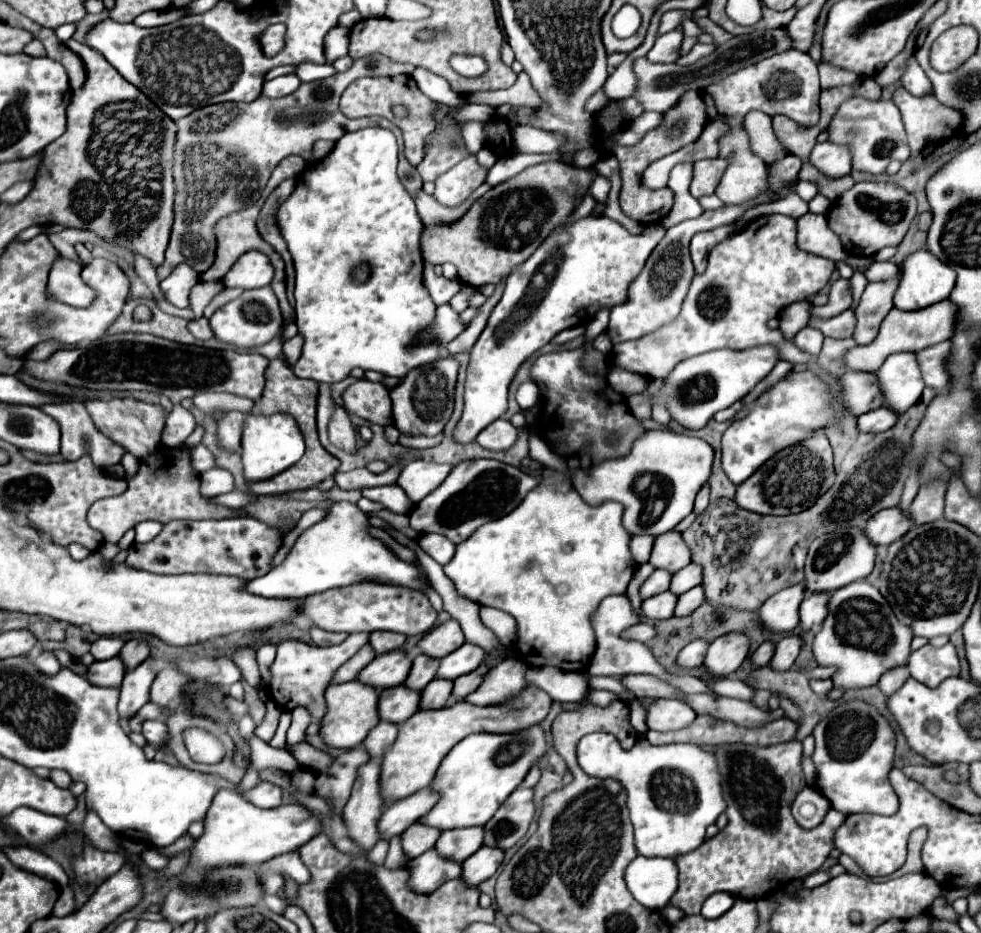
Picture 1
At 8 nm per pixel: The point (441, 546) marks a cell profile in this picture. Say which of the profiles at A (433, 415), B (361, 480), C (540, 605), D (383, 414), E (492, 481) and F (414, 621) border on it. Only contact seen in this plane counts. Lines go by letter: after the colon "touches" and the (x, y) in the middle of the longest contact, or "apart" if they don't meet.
A: apart
B: apart
C: touches (452, 556)
D: apart
E: touches (440, 534)
F: apart

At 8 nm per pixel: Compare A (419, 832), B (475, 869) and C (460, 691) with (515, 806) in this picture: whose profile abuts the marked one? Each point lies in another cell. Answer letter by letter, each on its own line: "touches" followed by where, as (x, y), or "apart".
A: apart
B: touches (493, 847)
C: apart

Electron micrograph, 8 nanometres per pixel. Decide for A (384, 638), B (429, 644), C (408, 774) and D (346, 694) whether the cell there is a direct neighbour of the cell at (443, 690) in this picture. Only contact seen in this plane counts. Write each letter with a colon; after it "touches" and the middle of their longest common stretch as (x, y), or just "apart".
A: apart
B: apart
C: touches (434, 708)
D: apart

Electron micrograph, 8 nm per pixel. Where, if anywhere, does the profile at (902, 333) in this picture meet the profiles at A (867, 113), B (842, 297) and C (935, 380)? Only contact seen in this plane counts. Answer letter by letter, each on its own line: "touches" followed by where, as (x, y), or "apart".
A: apart
B: apart
C: touches (932, 345)

